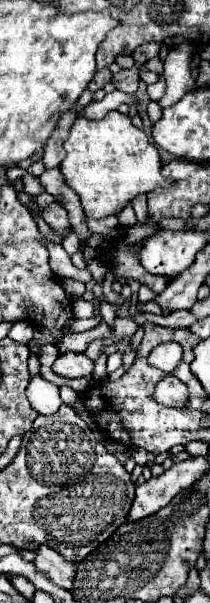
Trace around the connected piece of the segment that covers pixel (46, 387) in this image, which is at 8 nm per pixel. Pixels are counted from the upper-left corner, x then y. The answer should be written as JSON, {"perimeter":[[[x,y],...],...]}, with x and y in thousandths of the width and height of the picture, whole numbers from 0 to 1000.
{"perimeter":[[[157,622],[129,642],[129,662],[148,675],[195,685],[195,688],[243,688],[281,678],[290,662],[281,662],[281,642],[214,632],[195,622]]]}

